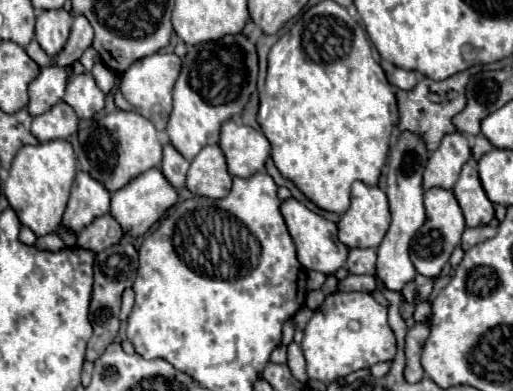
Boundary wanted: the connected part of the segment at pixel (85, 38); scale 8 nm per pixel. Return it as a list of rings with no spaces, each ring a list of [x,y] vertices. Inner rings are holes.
[[[75,16],[65,48],[53,58],[55,66],[71,66],[93,42],[93,28],[85,16]]]

